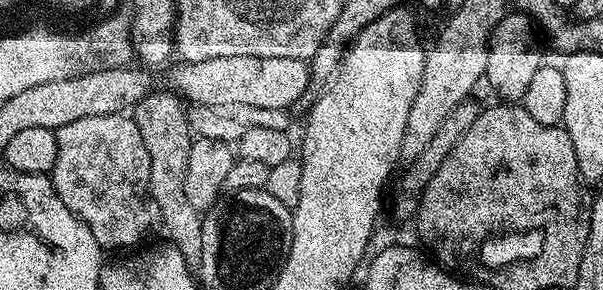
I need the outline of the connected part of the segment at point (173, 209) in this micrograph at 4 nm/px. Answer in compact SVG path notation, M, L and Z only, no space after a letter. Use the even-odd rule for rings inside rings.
M152 91L147 93L137 102L133 110L133 118L139 131L141 131L142 142L149 151L149 191L153 203L157 203L157 211L161 218L162 228L167 228L170 240L179 248L181 255L185 255L188 265L198 266L201 259L201 227L203 226L203 218L200 210L193 207L193 203L189 203L189 198L185 196L185 171L189 171L189 151L191 150L191 142L193 140L193 132L191 133L191 125L187 122L187 113L185 102L182 97L174 92L158 93Z

